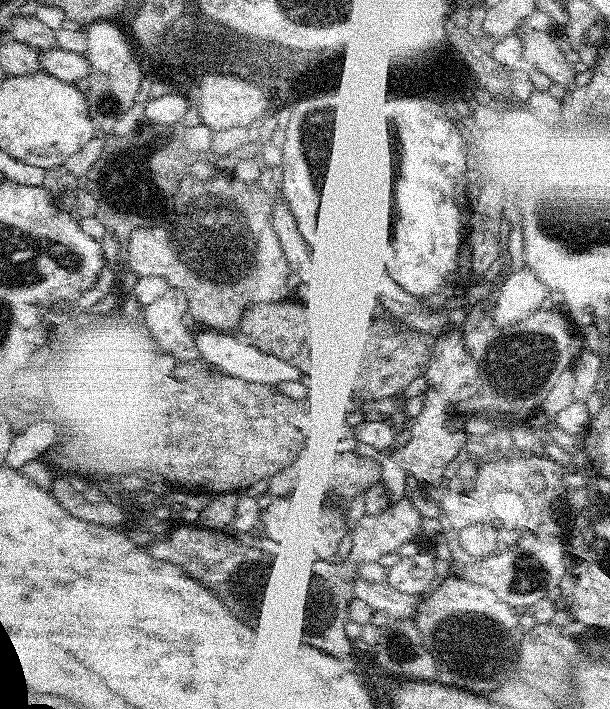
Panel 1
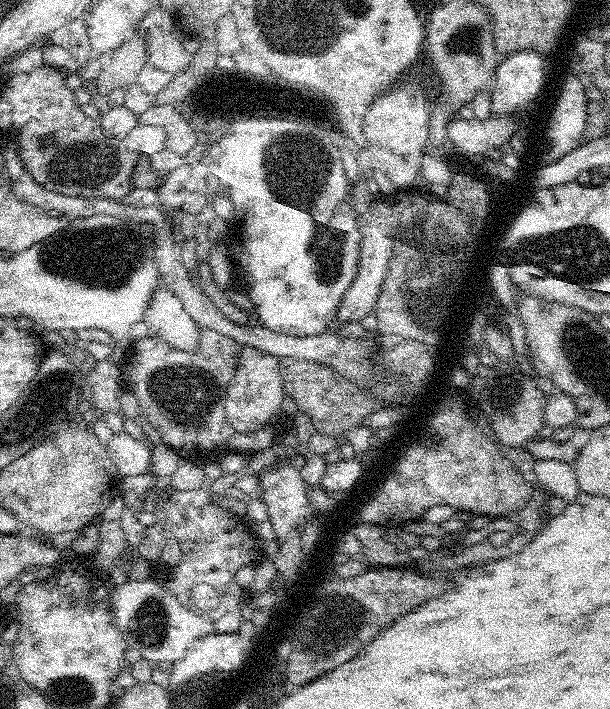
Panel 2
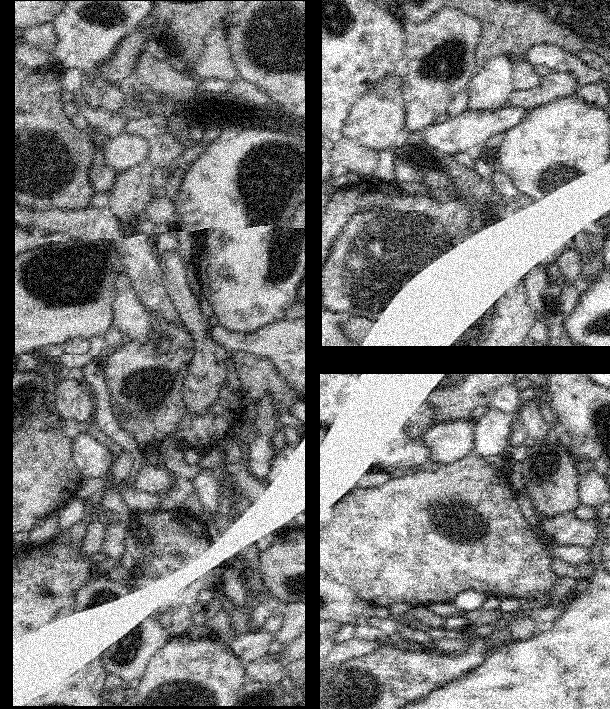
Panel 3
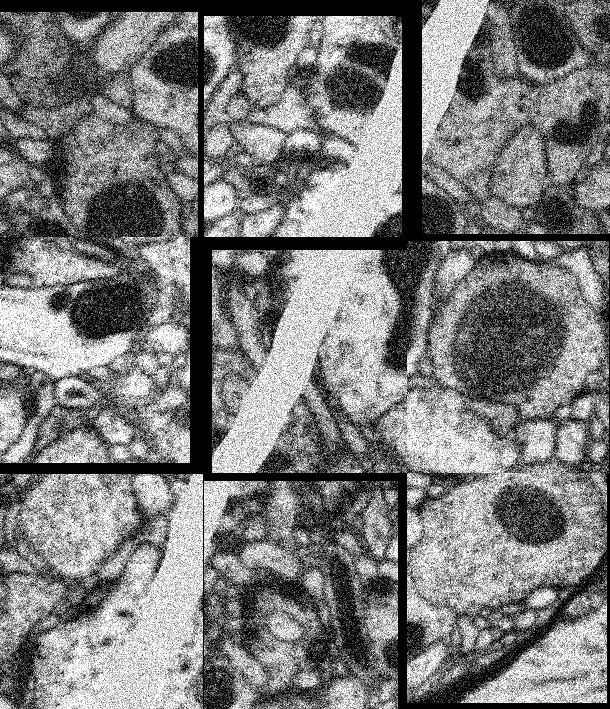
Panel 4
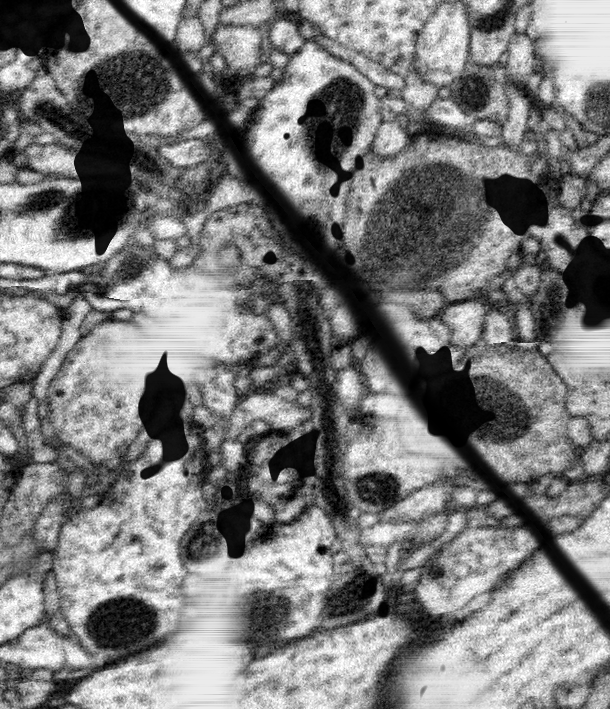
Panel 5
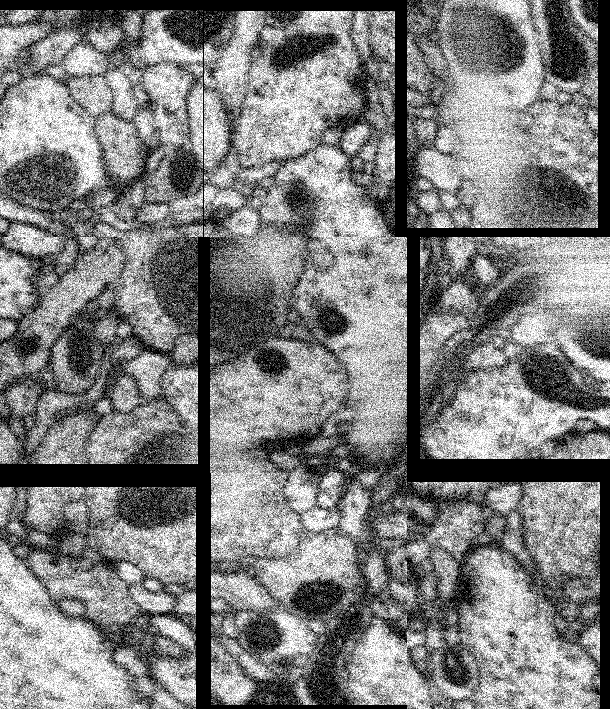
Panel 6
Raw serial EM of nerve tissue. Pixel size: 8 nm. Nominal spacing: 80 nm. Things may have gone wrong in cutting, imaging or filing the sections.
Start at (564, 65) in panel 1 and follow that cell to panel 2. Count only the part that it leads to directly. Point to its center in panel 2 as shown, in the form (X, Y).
(130, 59)

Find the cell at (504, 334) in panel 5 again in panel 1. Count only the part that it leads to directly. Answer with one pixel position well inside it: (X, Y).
(162, 320)

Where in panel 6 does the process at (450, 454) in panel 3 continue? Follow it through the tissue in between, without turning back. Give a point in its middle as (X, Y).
(147, 369)

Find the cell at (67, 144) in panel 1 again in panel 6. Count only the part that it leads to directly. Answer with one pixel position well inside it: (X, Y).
(45, 155)

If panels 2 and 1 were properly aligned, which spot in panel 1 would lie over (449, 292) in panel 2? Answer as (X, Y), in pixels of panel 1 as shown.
(221, 244)

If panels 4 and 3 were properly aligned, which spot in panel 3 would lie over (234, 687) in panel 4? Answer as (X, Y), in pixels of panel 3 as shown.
(144, 631)

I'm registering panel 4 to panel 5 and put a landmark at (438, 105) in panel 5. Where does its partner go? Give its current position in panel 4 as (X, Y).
(522, 218)

